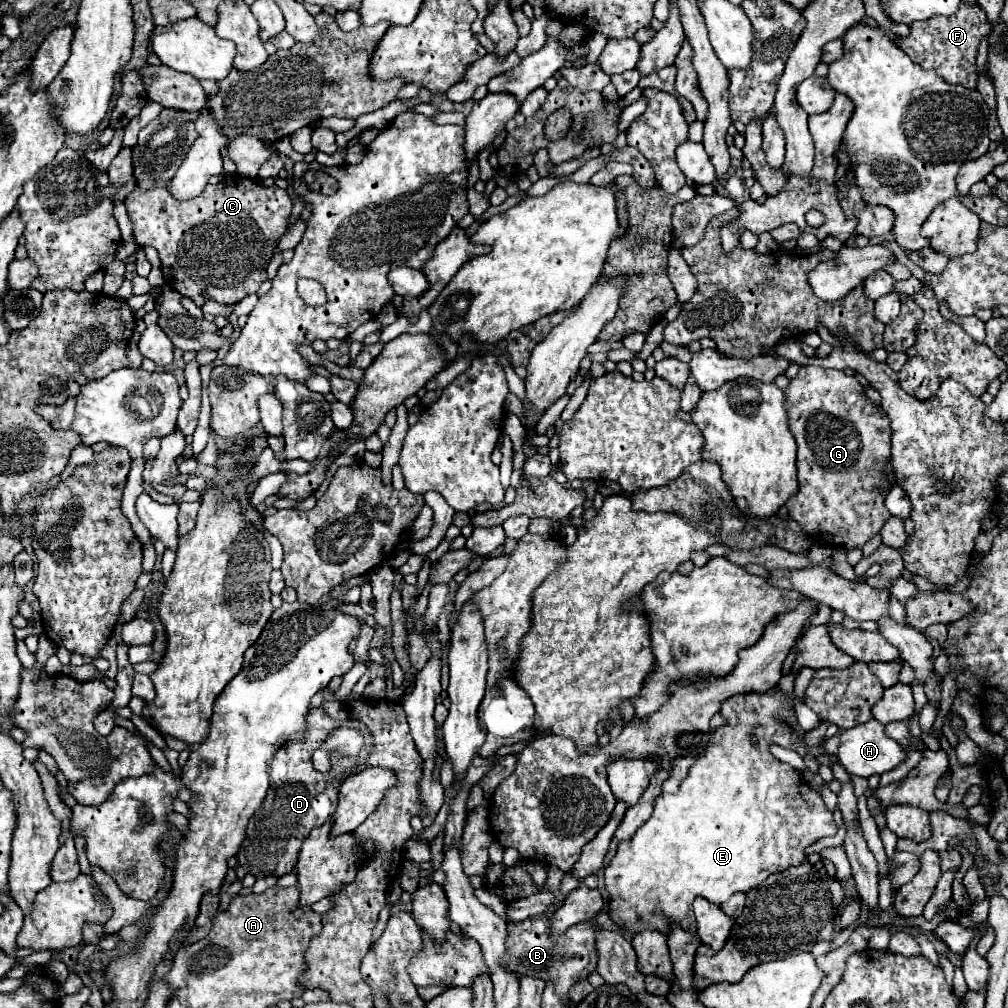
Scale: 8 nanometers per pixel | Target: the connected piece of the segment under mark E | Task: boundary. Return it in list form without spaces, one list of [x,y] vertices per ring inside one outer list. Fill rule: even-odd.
[[[772,688],[772,690],[764,692],[764,694],[742,694],[742,696],[728,698],[722,704],[722,716],[728,720],[728,726],[722,726],[716,732],[712,732],[710,744],[696,758],[696,762],[690,766],[688,776],[680,782],[678,792],[676,794],[660,794],[656,798],[656,802],[654,802],[654,812],[648,818],[648,822],[644,822],[644,826],[640,826],[640,830],[636,830],[636,834],[628,842],[620,842],[618,852],[614,854],[614,858],[610,860],[608,868],[604,870],[604,876],[606,876],[606,882],[604,884],[606,884],[606,894],[608,894],[608,914],[610,914],[610,918],[618,926],[624,928],[624,934],[626,936],[632,938],[634,934],[640,934],[642,930],[656,930],[656,932],[660,932],[660,934],[666,936],[672,930],[672,926],[678,926],[682,930],[688,930],[688,932],[694,932],[696,934],[696,922],[694,922],[694,912],[692,912],[692,902],[696,900],[696,896],[706,898],[712,904],[722,904],[732,894],[736,894],[736,892],[744,892],[746,894],[746,892],[754,890],[758,884],[762,884],[770,874],[782,872],[782,870],[786,870],[790,866],[798,866],[804,860],[806,846],[814,844],[822,836],[836,834],[838,826],[834,822],[832,812],[822,802],[820,794],[814,792],[808,784],[802,784],[800,782],[800,772],[798,770],[794,770],[792,766],[788,766],[784,762],[778,762],[770,754],[770,750],[768,750],[770,744],[778,744],[778,746],[784,746],[784,748],[792,748],[794,746],[792,728],[790,728],[790,724],[784,722],[790,712],[792,712],[792,700],[786,698],[780,692],[780,688]]]

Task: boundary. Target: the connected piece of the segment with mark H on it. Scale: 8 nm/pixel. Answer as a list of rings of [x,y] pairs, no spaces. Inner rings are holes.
[[[868,720],[866,724],[854,726],[850,730],[842,730],[836,756],[848,774],[860,776],[860,778],[870,778],[872,774],[882,774],[882,772],[896,768],[900,762],[904,762],[906,752],[900,750],[898,742],[888,740],[888,736],[884,734],[884,724],[880,724],[876,720]]]

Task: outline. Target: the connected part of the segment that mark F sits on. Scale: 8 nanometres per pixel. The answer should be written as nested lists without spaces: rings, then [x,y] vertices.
[[[960,2],[960,8],[952,16],[934,16],[924,22],[914,22],[908,36],[898,36],[898,46],[922,68],[936,70],[936,74],[948,84],[960,84],[976,90],[978,68],[976,54],[980,40],[992,32],[992,24],[986,12],[976,2]]]

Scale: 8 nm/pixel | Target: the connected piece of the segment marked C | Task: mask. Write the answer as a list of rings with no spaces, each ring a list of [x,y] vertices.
[[[228,176],[216,186],[206,186],[200,198],[186,202],[176,202],[166,186],[156,190],[136,188],[124,200],[128,216],[134,226],[134,236],[140,246],[154,246],[160,254],[162,274],[170,288],[182,296],[194,300],[196,306],[202,306],[206,298],[218,304],[238,304],[244,296],[256,294],[260,284],[266,280],[266,266],[278,246],[280,236],[288,230],[288,218],[292,212],[292,200],[286,190],[278,186],[260,186],[256,180]]]

